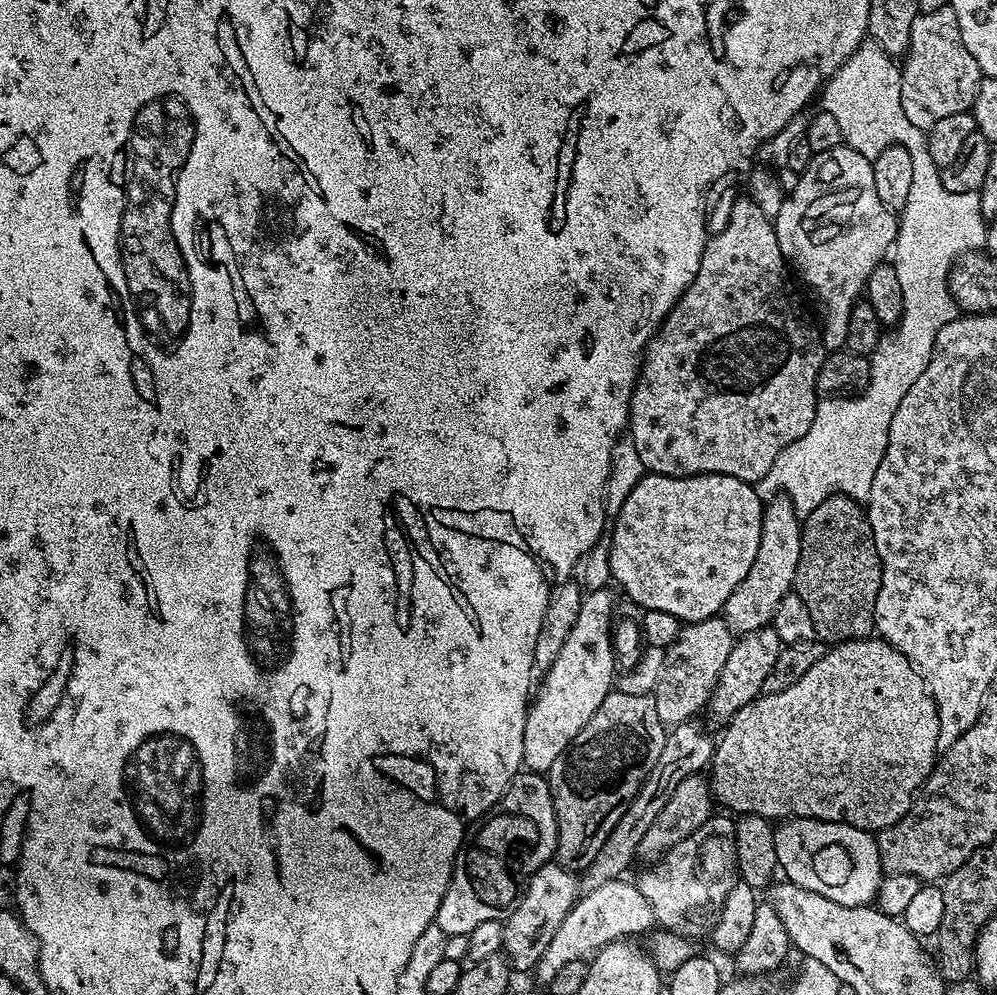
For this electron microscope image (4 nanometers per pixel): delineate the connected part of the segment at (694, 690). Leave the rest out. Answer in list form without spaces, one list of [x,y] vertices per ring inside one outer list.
[[[719,615],[681,627],[676,640],[665,651],[662,674],[654,693],[658,718],[664,725],[689,723],[700,711],[705,711],[718,674],[722,674],[722,666],[726,666],[726,658],[730,658],[733,643],[734,633]]]

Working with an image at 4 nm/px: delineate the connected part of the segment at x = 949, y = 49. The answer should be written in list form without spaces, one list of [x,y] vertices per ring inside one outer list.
[[[952,7],[919,13],[913,18],[908,51],[900,69],[900,93],[902,110],[906,110],[906,118],[914,126],[927,130],[949,114],[969,111],[976,101],[981,79],[974,54],[962,42],[962,30],[958,30],[958,18]]]

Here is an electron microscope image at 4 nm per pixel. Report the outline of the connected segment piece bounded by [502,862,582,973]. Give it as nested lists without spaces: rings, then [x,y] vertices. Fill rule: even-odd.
[[[549,862],[535,872],[523,885],[519,900],[507,920],[503,921],[503,955],[517,973],[531,973],[536,964],[546,954],[550,938],[558,934],[558,926],[570,914],[570,910],[582,895],[582,884],[577,873],[569,872],[562,865]]]

